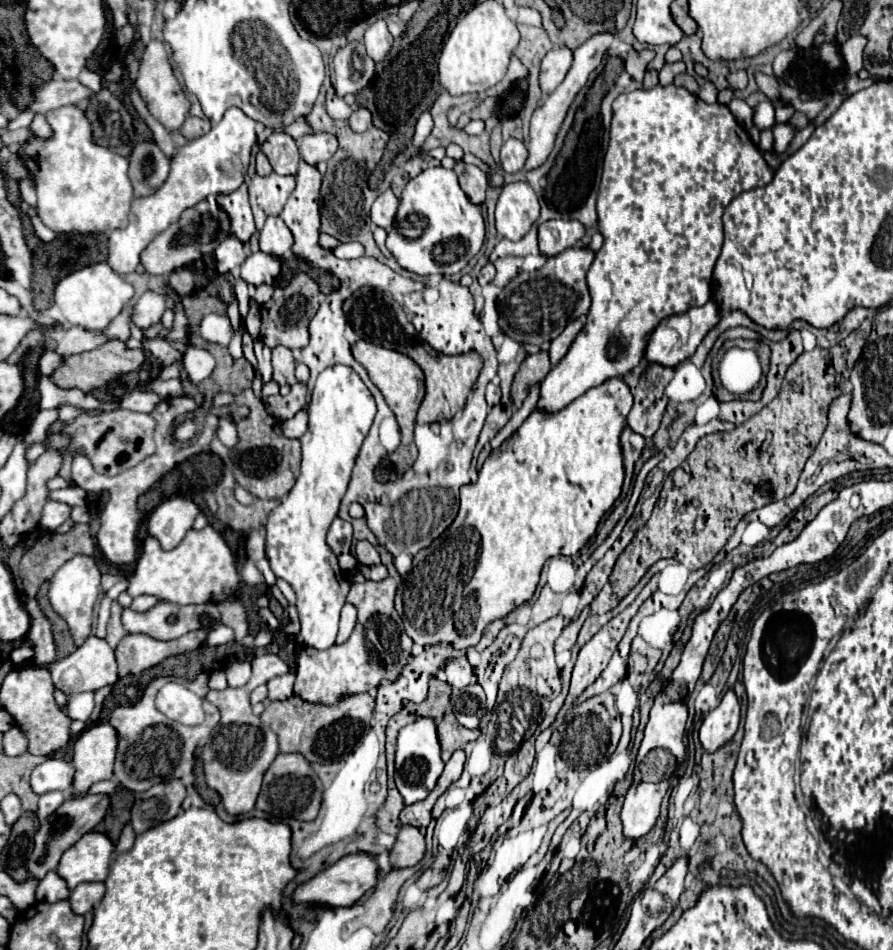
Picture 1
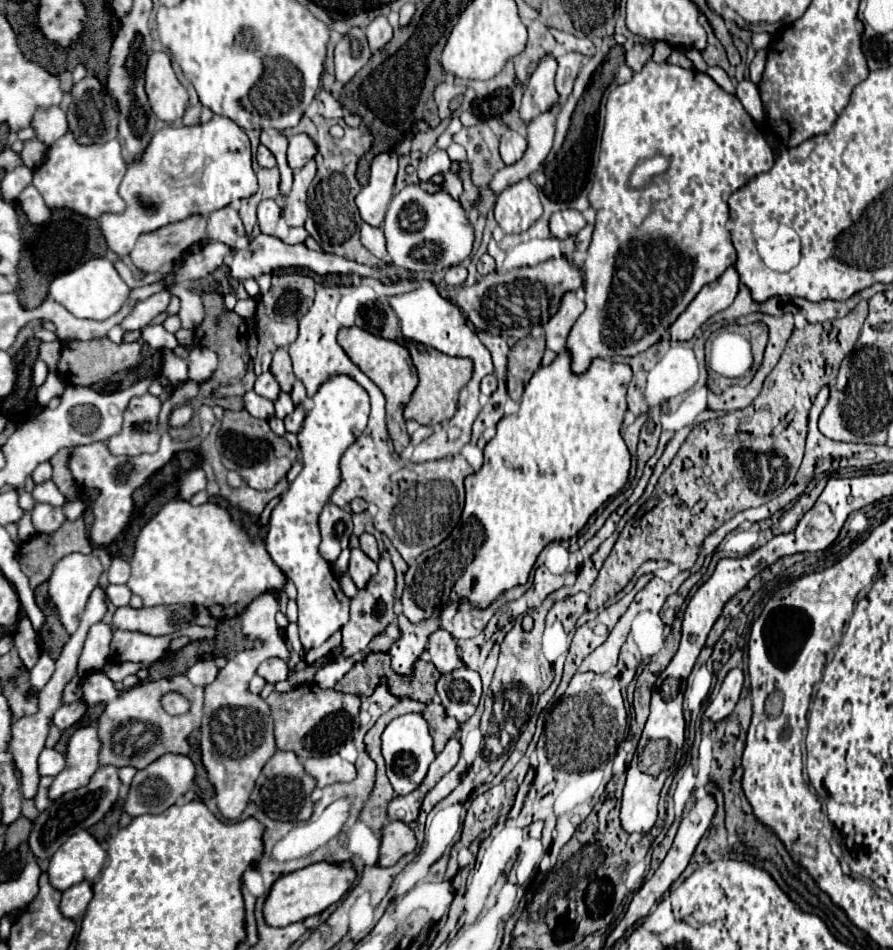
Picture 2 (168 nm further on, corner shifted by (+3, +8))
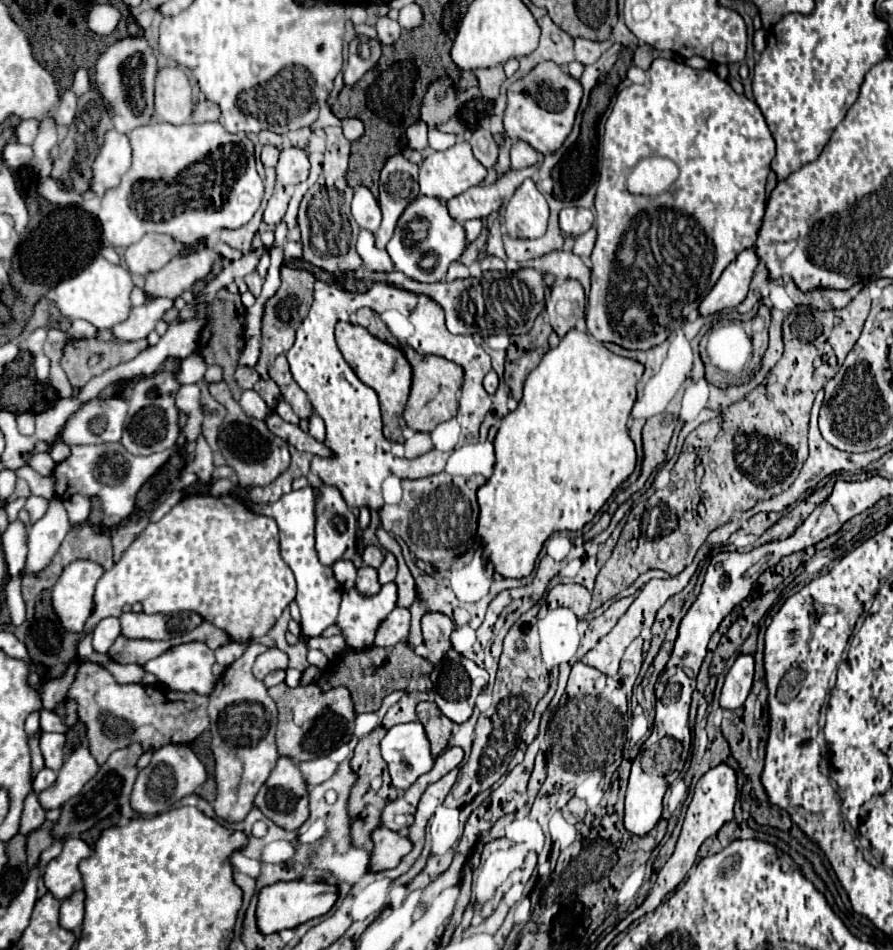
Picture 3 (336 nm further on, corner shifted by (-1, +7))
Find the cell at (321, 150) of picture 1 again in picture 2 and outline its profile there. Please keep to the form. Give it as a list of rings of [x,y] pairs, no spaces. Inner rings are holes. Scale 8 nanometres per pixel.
[[[297,134],[289,138],[289,150],[287,150],[287,162],[291,170],[303,168],[313,156],[317,154],[317,146],[307,134]]]

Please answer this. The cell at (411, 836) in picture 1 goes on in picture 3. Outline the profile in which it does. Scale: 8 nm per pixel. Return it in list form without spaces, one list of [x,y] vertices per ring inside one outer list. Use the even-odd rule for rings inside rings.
[[[385,825],[373,831],[373,853],[369,861],[369,871],[387,871],[399,865],[399,861],[413,849],[409,837],[387,829]]]

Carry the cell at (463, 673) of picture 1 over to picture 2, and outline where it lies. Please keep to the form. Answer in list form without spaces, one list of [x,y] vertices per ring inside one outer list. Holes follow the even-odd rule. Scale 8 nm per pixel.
[[[435,630],[429,636],[427,652],[431,656],[431,662],[435,664],[435,668],[441,674],[453,672],[453,668],[457,668],[457,662],[459,662],[457,642],[453,640],[453,636],[447,630]]]

